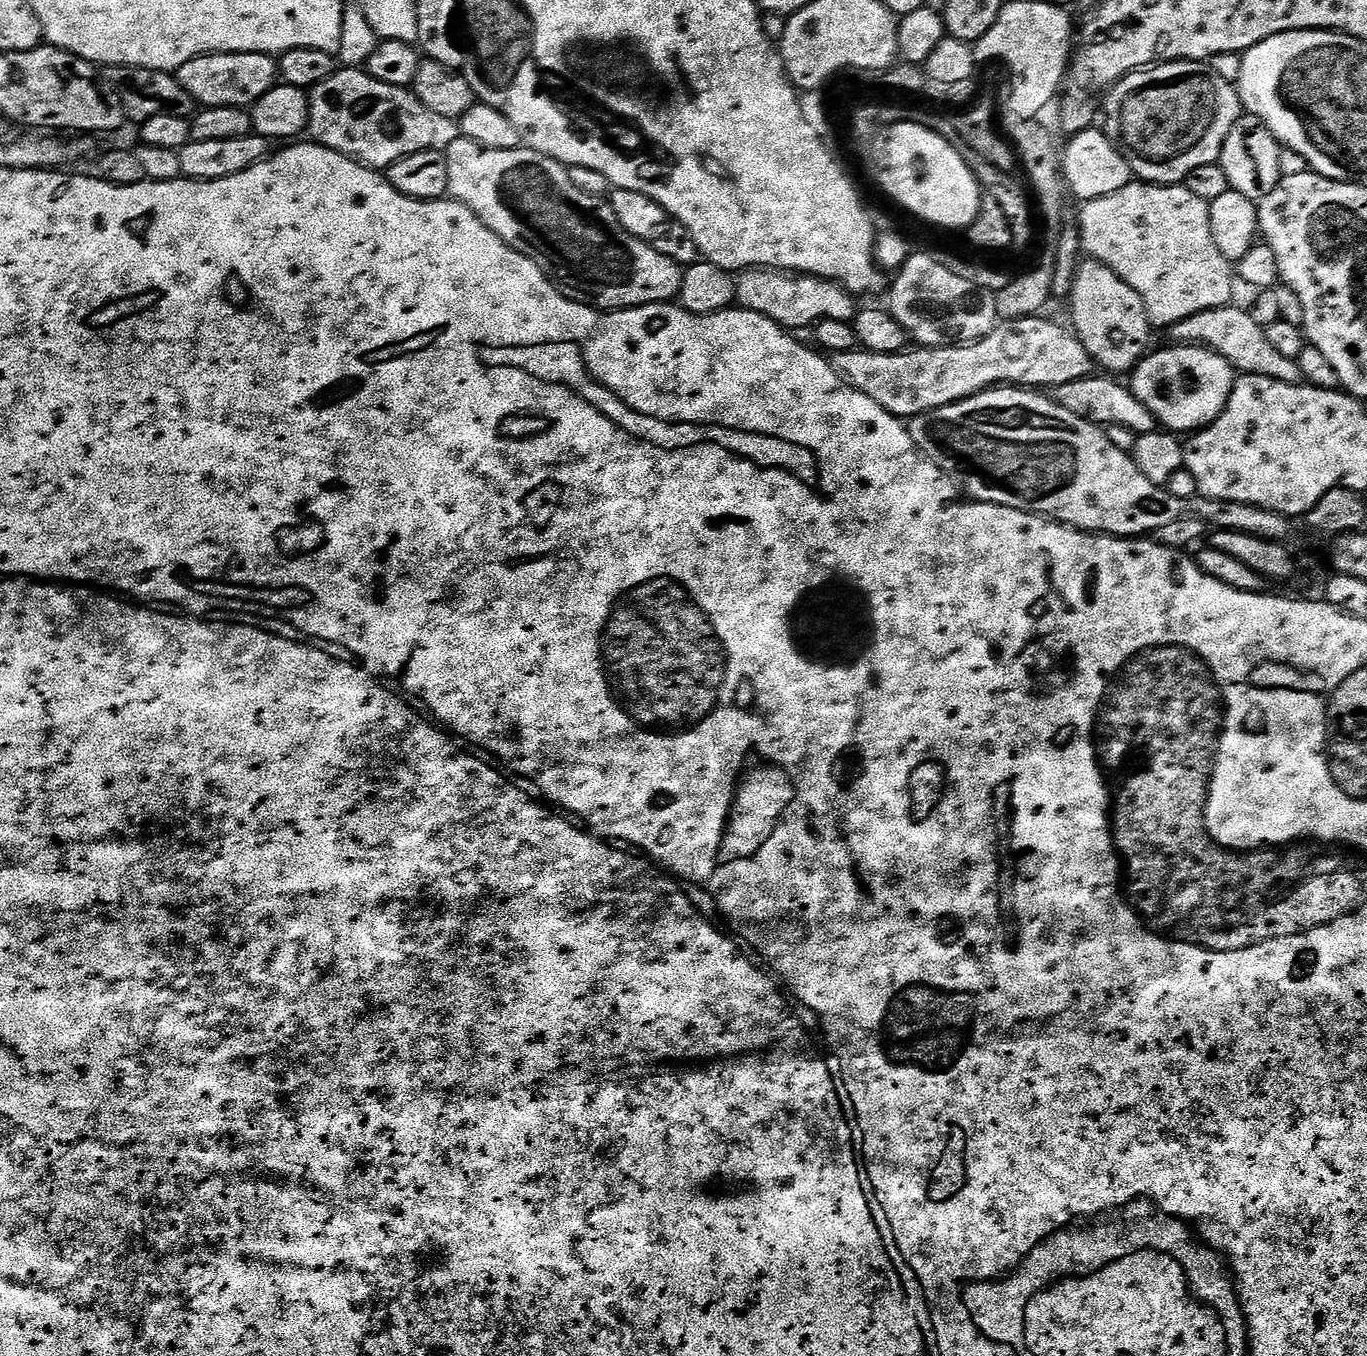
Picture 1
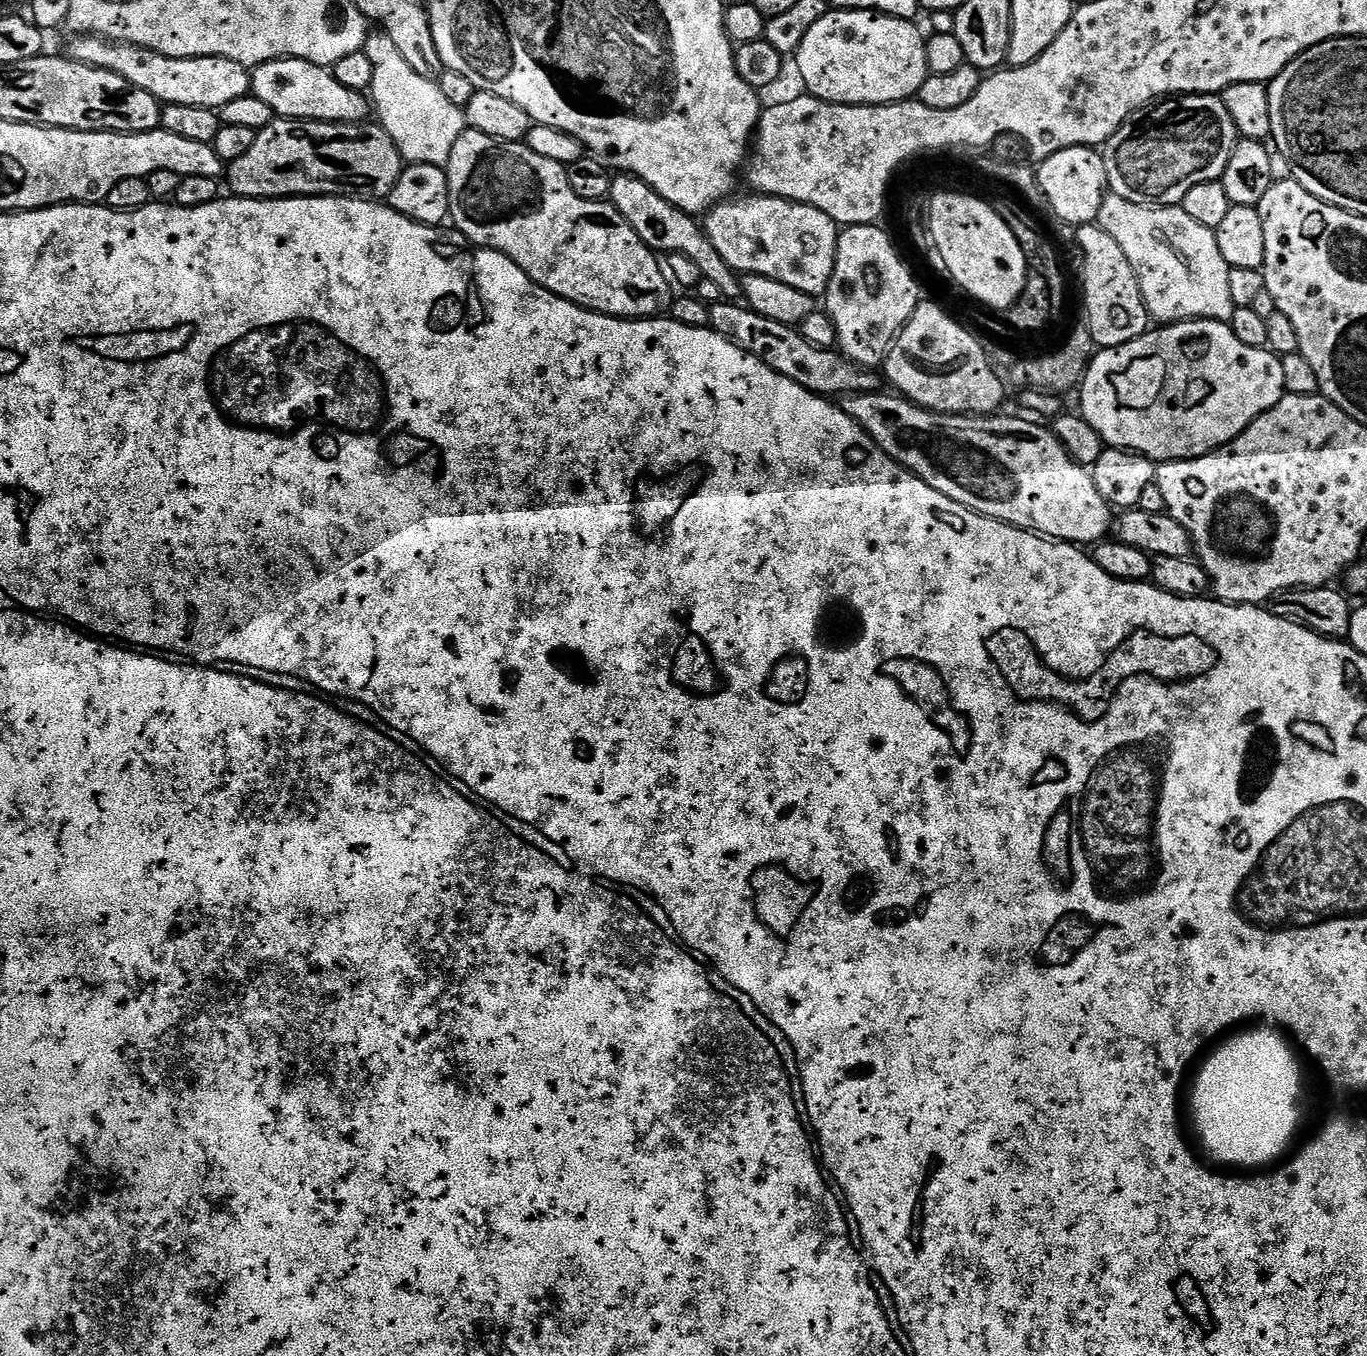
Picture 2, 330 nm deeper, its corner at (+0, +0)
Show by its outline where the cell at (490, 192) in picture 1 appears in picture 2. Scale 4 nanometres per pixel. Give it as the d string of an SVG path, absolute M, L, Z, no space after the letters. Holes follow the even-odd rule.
M465 130L454 142L446 171L448 174L448 197L450 198L450 206L448 207L450 220L455 231L460 232L469 245L492 248L495 252L509 256L538 286L550 290L554 295L561 296L564 300L569 300L572 304L577 304L580 308L589 312L602 312L609 318L656 318L663 313L660 312L663 308L665 311L671 305L674 299L673 285L670 283L661 261L660 264L656 261L659 260L657 253L645 246L642 238L638 238L638 234L630 226L630 222L626 222L626 218L622 218L620 211L611 202L578 198L578 194L574 194L574 190L570 190L568 170L565 165L550 162L550 158L542 158L542 154L534 154L534 150L530 150L527 143L499 140L498 138L490 138L490 134Z

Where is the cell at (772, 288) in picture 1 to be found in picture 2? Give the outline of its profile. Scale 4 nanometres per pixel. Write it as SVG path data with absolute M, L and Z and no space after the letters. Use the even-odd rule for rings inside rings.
M747 195L741 200L725 198L703 217L702 227L714 242L714 250L737 274L774 278L774 282L786 282L794 290L823 297L836 261L836 221L809 204L777 196Z

